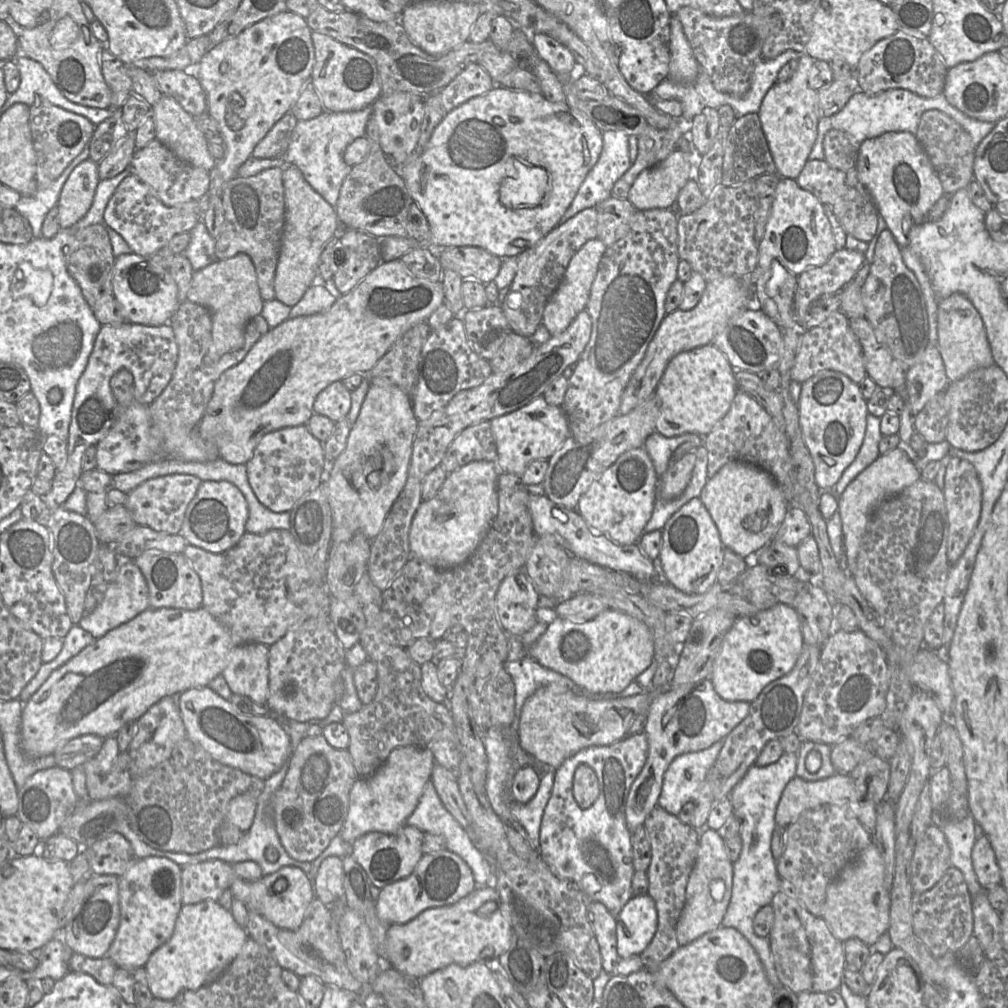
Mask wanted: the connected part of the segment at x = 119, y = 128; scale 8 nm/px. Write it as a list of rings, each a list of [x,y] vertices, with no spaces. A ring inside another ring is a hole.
[[[119,113],[102,121],[96,125],[94,134],[89,142],[89,158],[96,163],[99,163],[105,158],[117,143],[126,135],[128,131]]]

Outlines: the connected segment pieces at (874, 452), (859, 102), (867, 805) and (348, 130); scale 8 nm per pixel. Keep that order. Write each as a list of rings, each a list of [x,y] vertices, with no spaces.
[[[868,413],[866,417],[866,430],[862,445],[852,463],[844,470],[835,484],[837,496],[840,496],[847,485],[880,455],[878,444],[882,438],[880,432],[881,417]]]
[[[889,89],[875,95],[867,95],[858,90],[838,113],[819,119],[817,138],[808,159],[824,159],[823,139],[831,129],[846,132],[857,145],[860,145],[866,139],[878,137],[886,132],[909,132],[916,135],[922,114],[929,110],[939,110],[953,118],[970,134],[975,145],[978,145],[995,125],[995,123],[980,121],[965,115],[951,105],[944,94],[939,94],[933,98],[925,98],[905,89]]]
[[[835,773],[833,776],[819,781],[805,781],[797,776],[786,785],[779,800],[775,822],[777,826],[787,828],[796,821],[800,815],[810,809],[820,808],[823,805],[847,806],[857,817],[867,831],[872,833],[876,825],[876,804],[864,799],[858,792],[849,774]]]
[[[371,105],[358,111],[323,111],[316,118],[298,121],[290,134],[287,148],[281,155],[270,159],[250,156],[238,169],[237,176],[250,177],[269,168],[295,165],[311,187],[335,208],[342,183],[351,169],[344,162],[343,153],[352,141],[365,136],[366,124],[371,111]]]

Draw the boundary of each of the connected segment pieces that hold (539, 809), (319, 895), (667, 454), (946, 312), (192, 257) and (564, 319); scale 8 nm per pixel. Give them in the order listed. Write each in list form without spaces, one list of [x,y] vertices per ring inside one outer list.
[[[547,767],[538,769],[541,774],[538,791],[527,803],[513,801],[511,805],[512,816],[525,829],[532,846],[539,849],[540,827],[542,816],[551,796],[554,783],[554,770]]]
[[[337,856],[326,858],[320,865],[314,879],[314,891],[317,899],[330,906],[344,899],[343,859]]]
[[[654,431],[646,438],[643,447],[654,465],[658,483],[660,477],[669,467],[669,461],[674,450],[682,443],[699,439],[699,436],[699,434],[685,433],[674,437],[665,437]]]
[[[960,293],[938,300],[937,348],[950,382],[963,378],[975,369],[994,364],[982,318],[971,301]]]
[[[199,221],[189,232],[190,242],[183,254],[189,259],[192,269],[199,271],[216,261],[214,239],[203,221]]]
[[[591,239],[571,258],[559,286],[546,303],[543,311],[542,324],[552,336],[562,333],[572,323],[577,314],[585,310],[591,285],[606,248],[601,240]]]

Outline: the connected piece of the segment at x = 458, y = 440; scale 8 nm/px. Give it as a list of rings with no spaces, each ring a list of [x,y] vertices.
[[[484,420],[463,429],[451,442],[441,461],[450,473],[472,461],[494,461],[497,452],[490,421]]]

